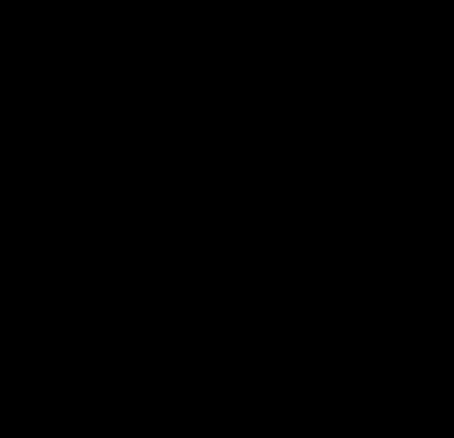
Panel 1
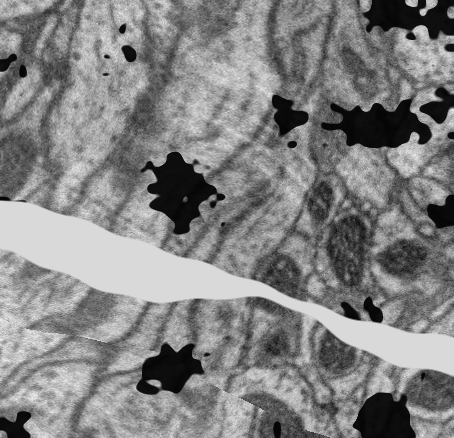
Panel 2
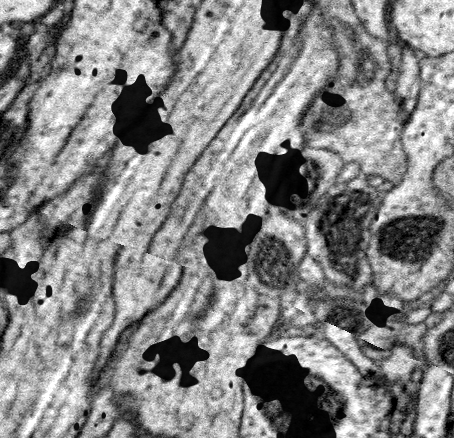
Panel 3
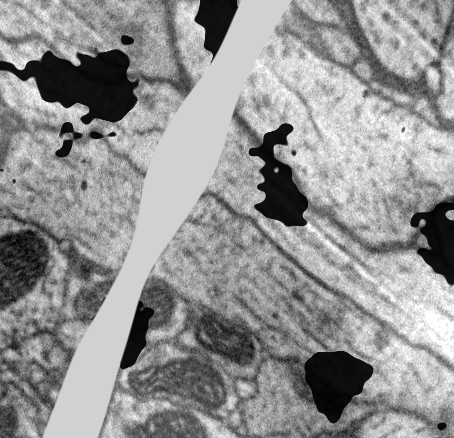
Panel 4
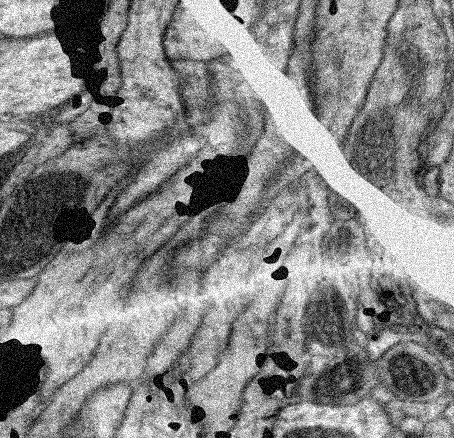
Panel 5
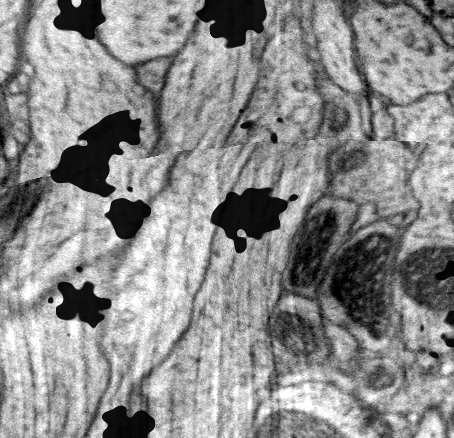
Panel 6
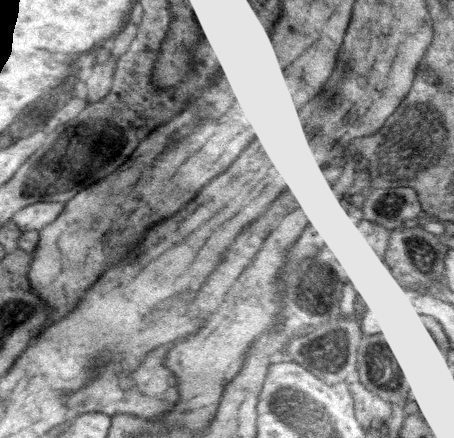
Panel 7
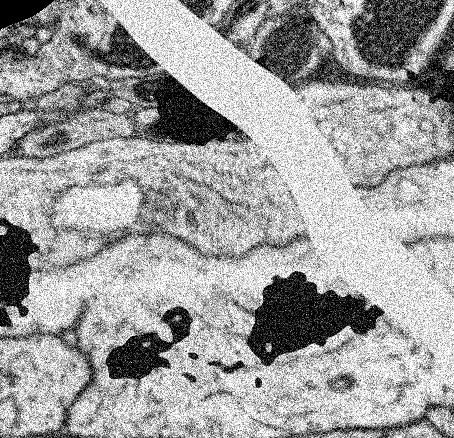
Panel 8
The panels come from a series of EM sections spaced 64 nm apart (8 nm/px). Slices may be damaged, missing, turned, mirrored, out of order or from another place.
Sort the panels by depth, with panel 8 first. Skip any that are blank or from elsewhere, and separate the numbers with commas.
8, 4, 6, 3, 2, 5, 7

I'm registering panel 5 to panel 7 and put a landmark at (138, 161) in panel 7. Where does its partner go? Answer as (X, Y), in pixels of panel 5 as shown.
(110, 200)

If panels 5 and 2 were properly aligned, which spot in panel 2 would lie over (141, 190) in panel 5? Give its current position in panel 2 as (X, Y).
(89, 152)

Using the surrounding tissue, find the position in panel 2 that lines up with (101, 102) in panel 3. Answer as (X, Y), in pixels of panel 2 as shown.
(99, 119)

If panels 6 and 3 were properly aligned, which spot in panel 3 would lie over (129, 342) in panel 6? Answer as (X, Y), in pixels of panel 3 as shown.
(129, 290)

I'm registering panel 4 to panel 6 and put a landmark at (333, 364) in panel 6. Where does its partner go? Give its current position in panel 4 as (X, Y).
(81, 315)

